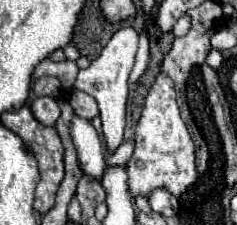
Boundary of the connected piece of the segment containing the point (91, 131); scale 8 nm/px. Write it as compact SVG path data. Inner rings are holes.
M74 115L74 119L72 119L72 139L74 139L78 159L80 159L84 173L92 175L96 179L102 179L104 167L106 167L104 153L102 153L104 149L102 149L102 141L100 141L96 129L92 127L92 123Z

